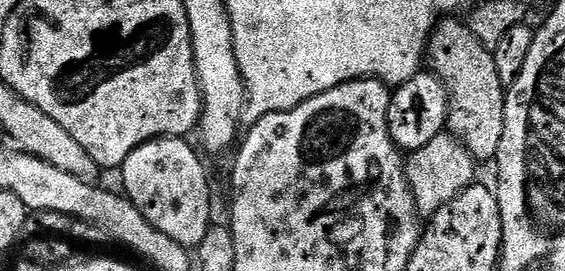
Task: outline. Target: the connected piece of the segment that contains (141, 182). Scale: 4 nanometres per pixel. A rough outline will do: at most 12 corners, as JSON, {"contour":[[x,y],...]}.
{"contour":[[178,136],[118,176],[166,238],[194,250],[214,217],[208,172]]}

